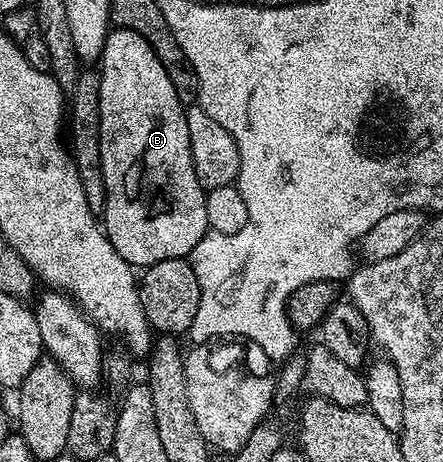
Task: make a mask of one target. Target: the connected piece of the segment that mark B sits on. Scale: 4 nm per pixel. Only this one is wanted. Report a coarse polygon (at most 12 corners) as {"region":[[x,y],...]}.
{"region":[[138,31],[98,62],[102,228],[133,267],[209,232],[186,107]]}

